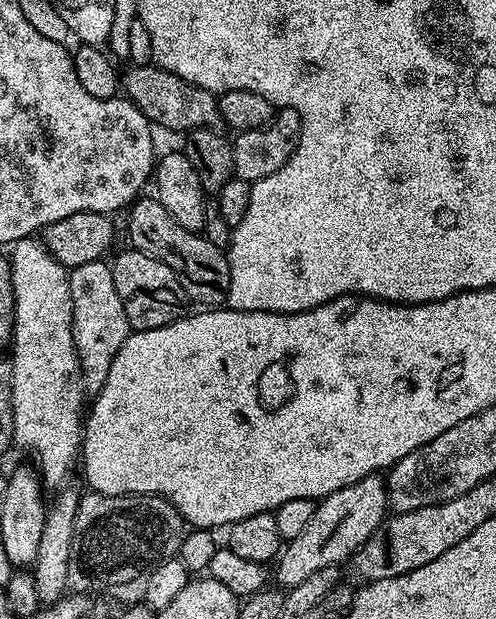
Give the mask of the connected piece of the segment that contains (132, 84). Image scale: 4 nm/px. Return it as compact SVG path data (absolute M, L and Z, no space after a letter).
M129 65L129 70L122 74L122 90L128 101L141 110L153 127L164 130L202 130L216 128L221 125L220 107L215 93L201 86L182 80L174 72L162 69L161 66Z

